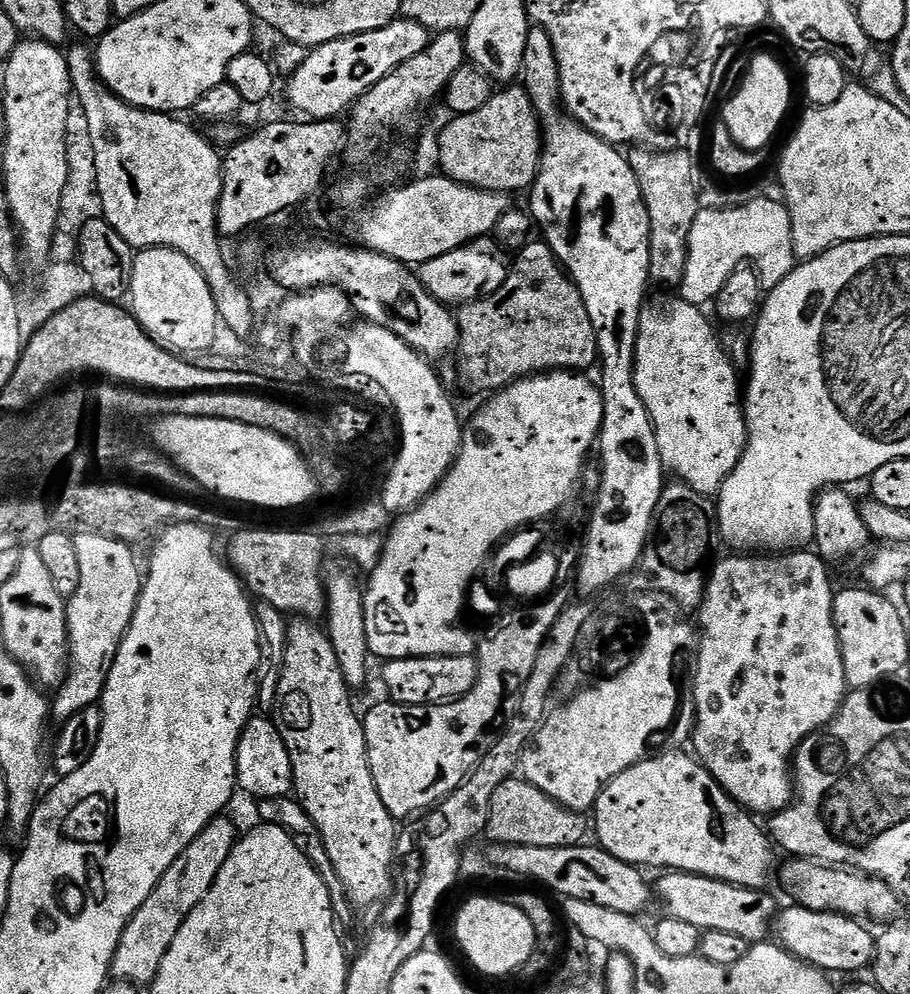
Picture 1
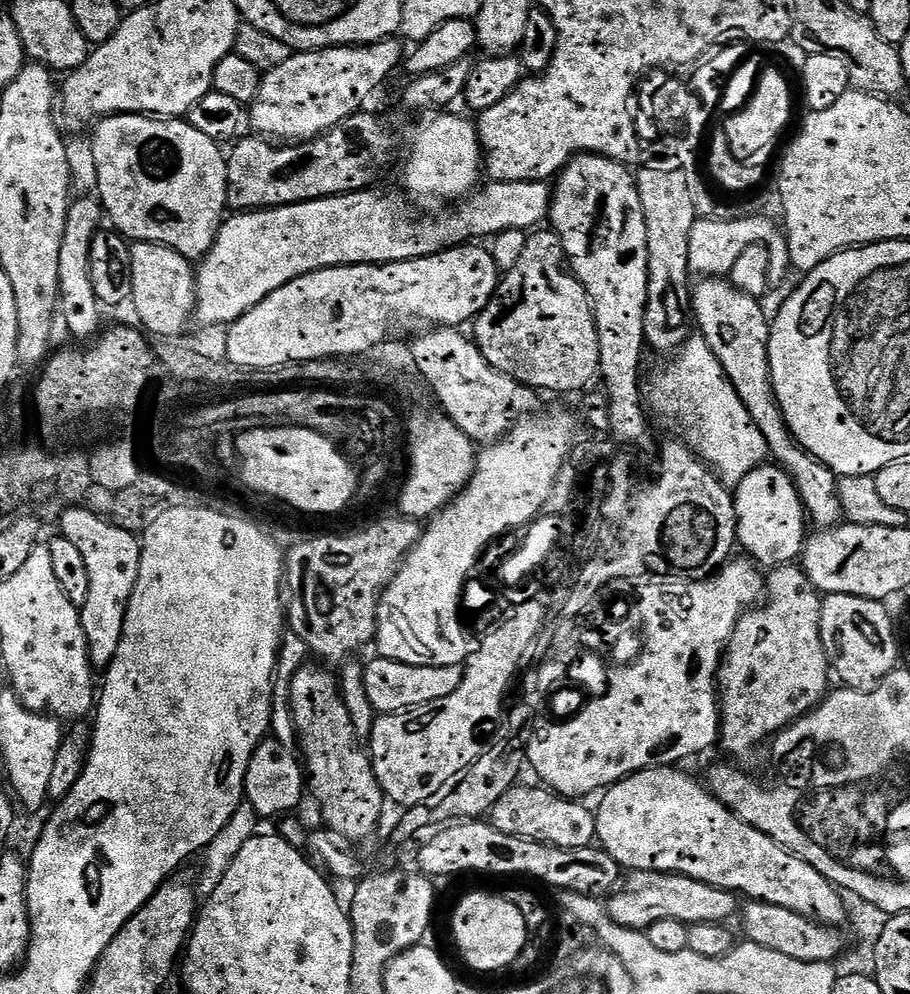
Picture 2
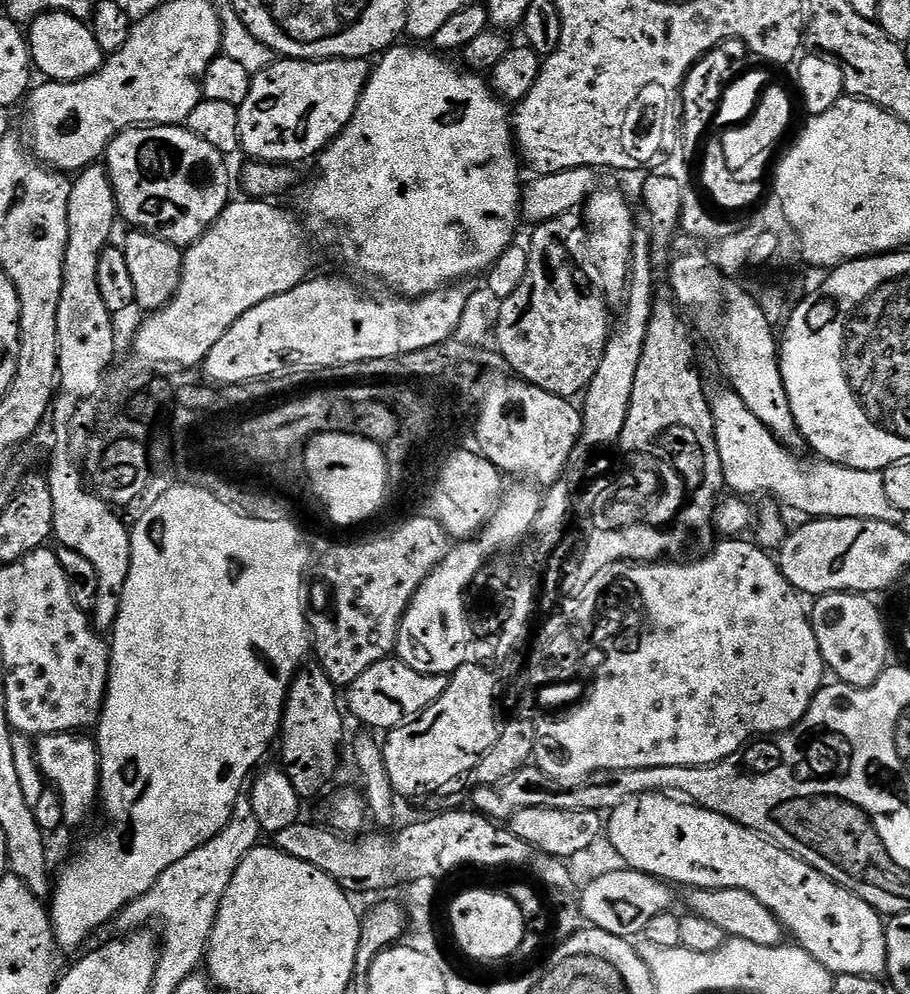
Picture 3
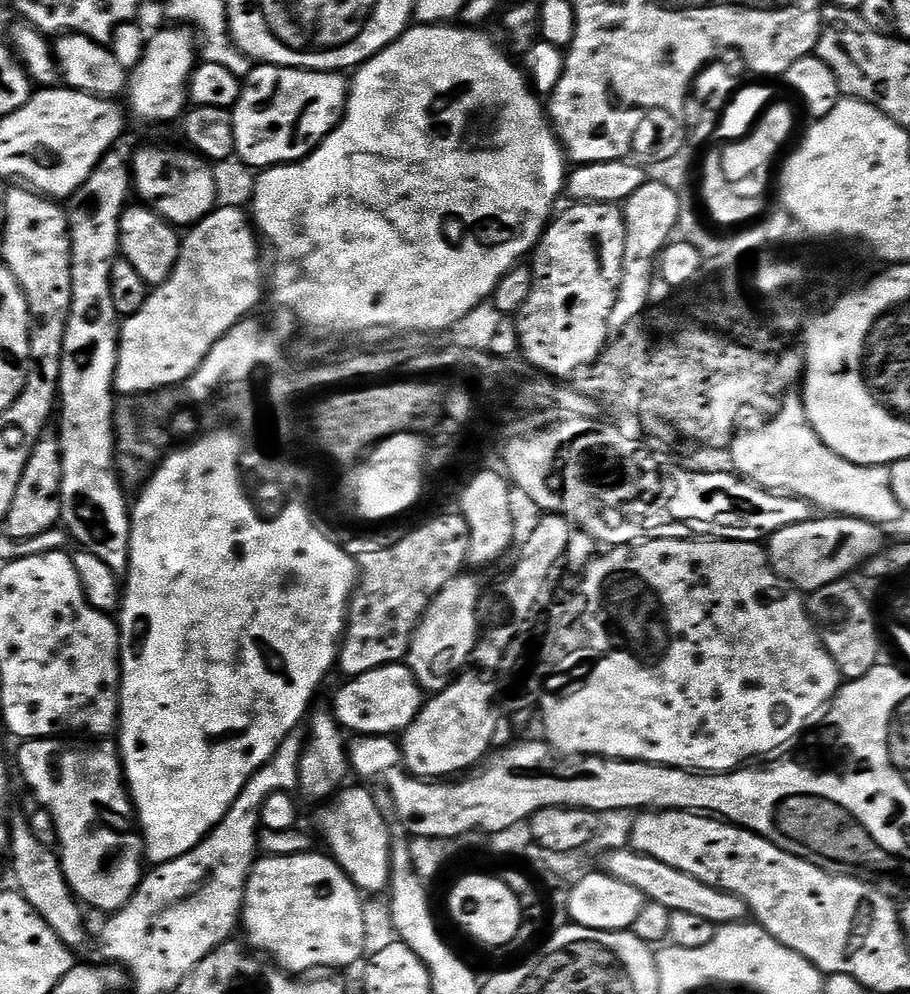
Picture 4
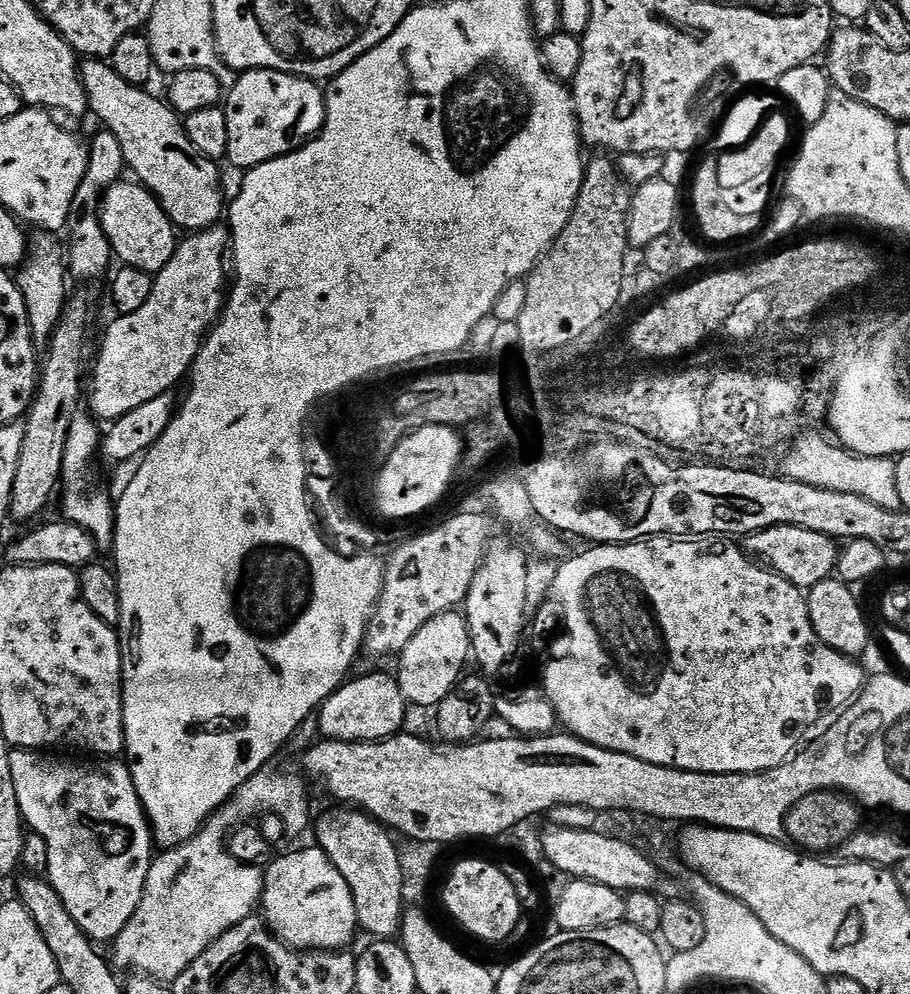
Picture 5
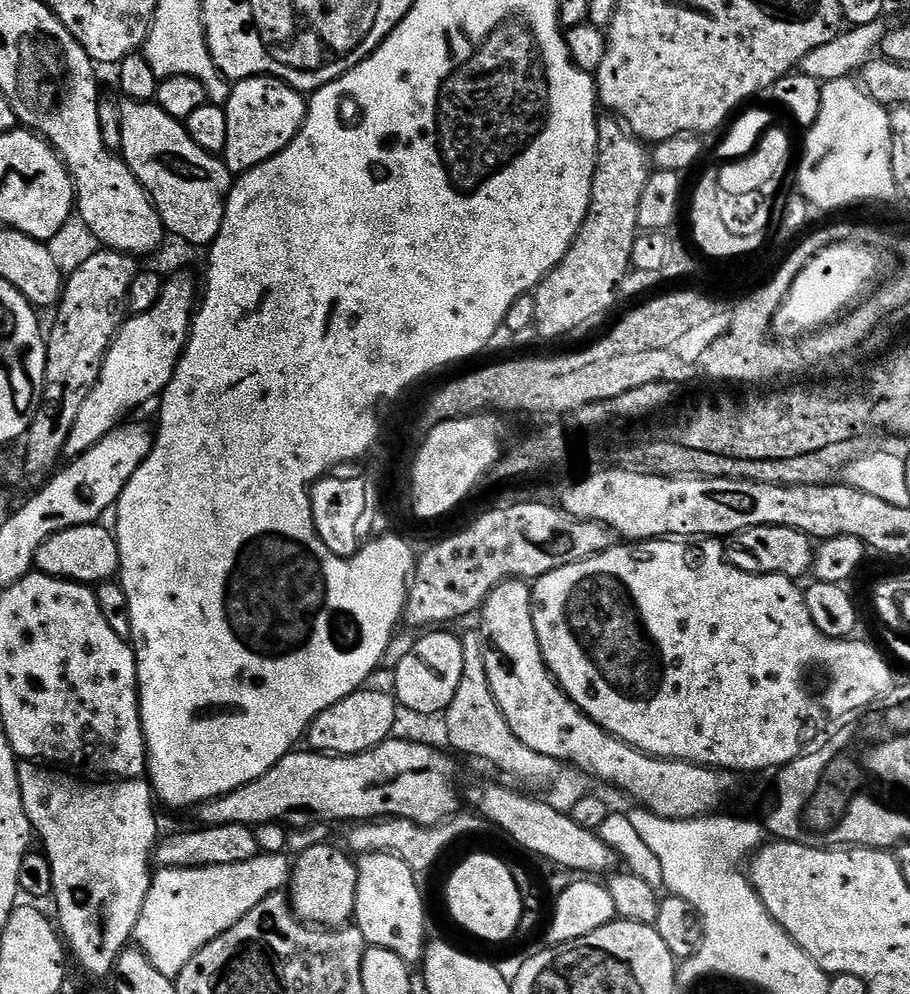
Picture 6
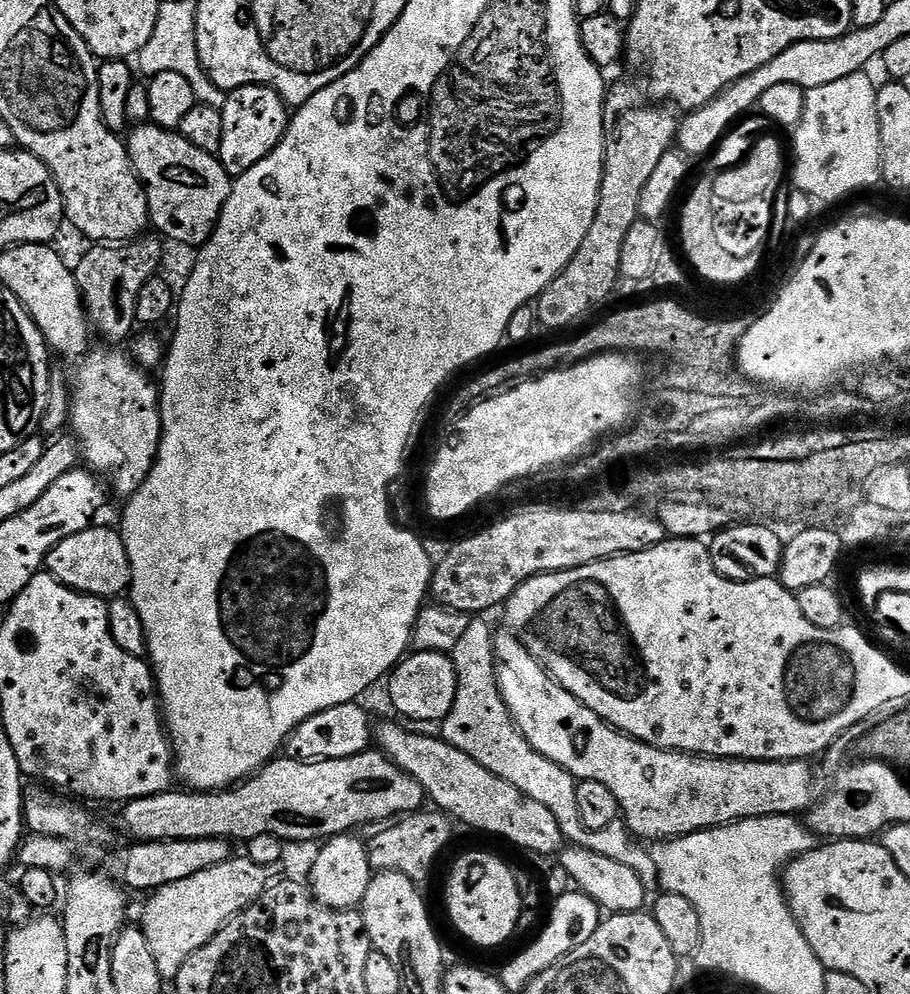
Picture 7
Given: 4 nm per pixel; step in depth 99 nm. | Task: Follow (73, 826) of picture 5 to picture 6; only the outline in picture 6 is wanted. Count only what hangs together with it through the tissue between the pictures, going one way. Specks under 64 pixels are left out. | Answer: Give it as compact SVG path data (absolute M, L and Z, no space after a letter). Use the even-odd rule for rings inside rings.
M36 762L21 763L16 773L20 779L22 802L32 823L33 833L38 837L39 843L40 840L44 843L42 851L54 870L52 896L56 900L56 912L60 915L58 928L66 941L67 951L86 975L111 977L117 958L133 939L138 926L138 914L142 914L146 894L152 885L152 854L158 843L157 805L154 803L152 785L144 778L83 784L72 777L75 775L65 774Z

